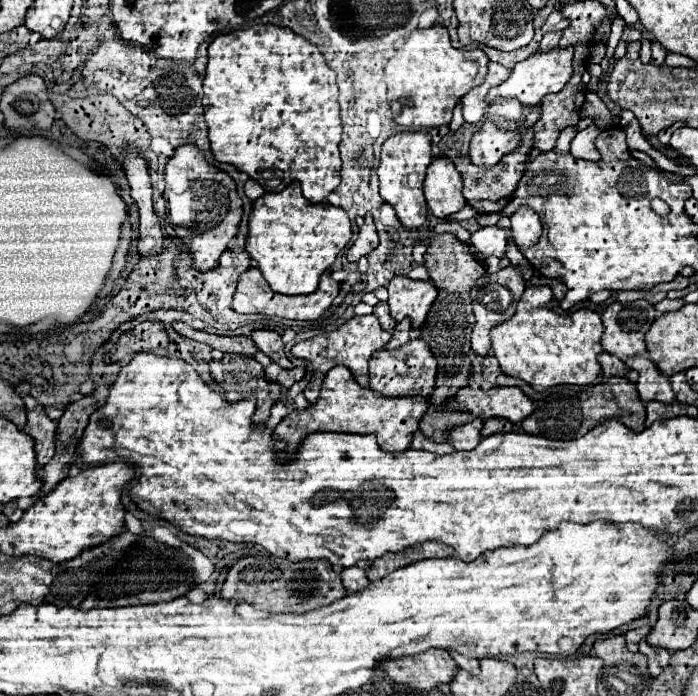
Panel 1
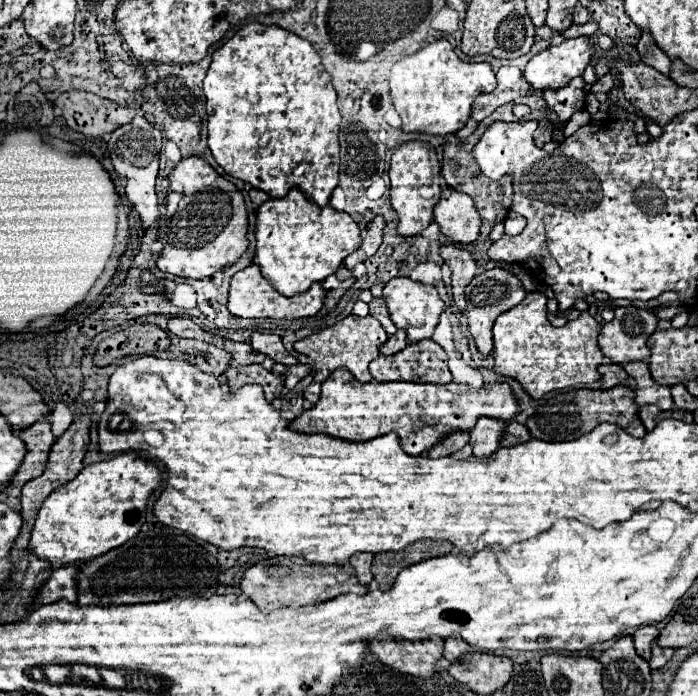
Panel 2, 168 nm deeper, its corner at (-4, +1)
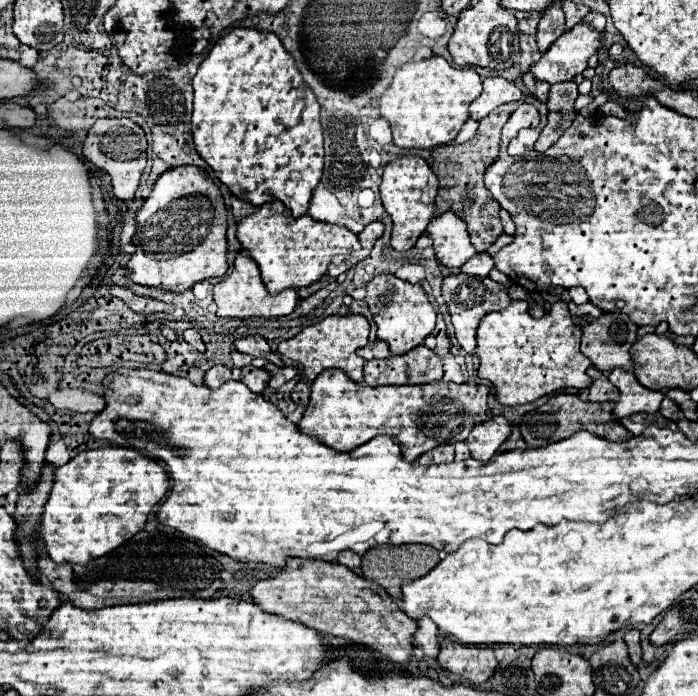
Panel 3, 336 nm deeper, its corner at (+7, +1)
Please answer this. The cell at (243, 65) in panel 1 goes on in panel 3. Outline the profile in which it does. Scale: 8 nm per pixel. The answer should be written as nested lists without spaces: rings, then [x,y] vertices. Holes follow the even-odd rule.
[[[234,28],[220,38],[206,60],[200,64],[194,80],[192,136],[198,154],[214,170],[232,194],[254,206],[280,200],[298,218],[308,212],[312,192],[324,170],[324,140],[320,124],[320,104],[304,82],[296,60],[288,56],[280,38],[256,28]]]

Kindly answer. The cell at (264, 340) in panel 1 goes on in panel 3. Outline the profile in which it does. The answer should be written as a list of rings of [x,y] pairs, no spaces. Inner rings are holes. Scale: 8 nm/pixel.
[[[246,336],[246,338],[238,338],[234,342],[236,350],[242,352],[242,354],[248,354],[252,358],[266,358],[278,366],[282,366],[282,360],[270,350],[268,342],[262,338],[262,336]]]

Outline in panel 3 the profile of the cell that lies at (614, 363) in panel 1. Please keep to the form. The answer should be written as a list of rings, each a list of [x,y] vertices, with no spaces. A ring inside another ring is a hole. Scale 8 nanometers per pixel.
[[[590,366],[588,376],[592,378],[592,384],[588,388],[588,400],[594,400],[594,402],[606,402],[606,400],[616,402],[618,400],[620,392],[616,392],[616,388],[610,384],[608,374],[604,374],[598,368]]]

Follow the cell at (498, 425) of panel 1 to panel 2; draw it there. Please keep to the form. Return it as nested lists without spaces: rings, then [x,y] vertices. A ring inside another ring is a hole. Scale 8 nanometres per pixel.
[[[517,422],[507,424],[507,432],[503,436],[503,446],[515,446],[515,444],[521,444],[527,440],[531,440],[531,434],[527,432],[527,428],[523,424],[517,424]]]

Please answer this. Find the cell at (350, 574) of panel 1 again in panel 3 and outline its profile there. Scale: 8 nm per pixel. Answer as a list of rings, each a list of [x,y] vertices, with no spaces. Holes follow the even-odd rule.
[[[344,550],[340,556],[338,556],[338,564],[350,568],[354,574],[360,574],[362,576],[362,570],[360,570],[360,556],[352,550]]]

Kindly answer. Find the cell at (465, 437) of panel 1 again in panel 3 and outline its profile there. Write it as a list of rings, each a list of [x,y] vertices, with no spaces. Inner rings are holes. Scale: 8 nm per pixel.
[[[500,416],[492,418],[484,424],[476,424],[476,428],[472,428],[472,436],[468,436],[466,444],[470,448],[472,458],[476,460],[490,460],[496,450],[500,448],[500,444],[508,438],[512,424]]]

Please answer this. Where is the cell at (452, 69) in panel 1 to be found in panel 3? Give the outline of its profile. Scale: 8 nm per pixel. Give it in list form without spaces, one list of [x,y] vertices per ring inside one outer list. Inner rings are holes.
[[[430,56],[418,62],[406,62],[396,70],[392,84],[386,88],[384,96],[378,100],[378,118],[390,122],[394,144],[402,148],[434,148],[456,138],[462,124],[470,118],[468,104],[482,92],[482,78],[474,68],[454,68],[442,56]]]

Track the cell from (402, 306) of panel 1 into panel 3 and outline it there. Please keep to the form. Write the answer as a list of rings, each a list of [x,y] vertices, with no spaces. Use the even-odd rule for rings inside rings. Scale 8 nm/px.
[[[378,274],[366,284],[368,296],[364,302],[372,312],[372,320],[378,326],[378,338],[390,344],[392,354],[406,354],[414,346],[422,344],[424,338],[434,330],[436,312],[420,284],[404,282],[392,274]]]

